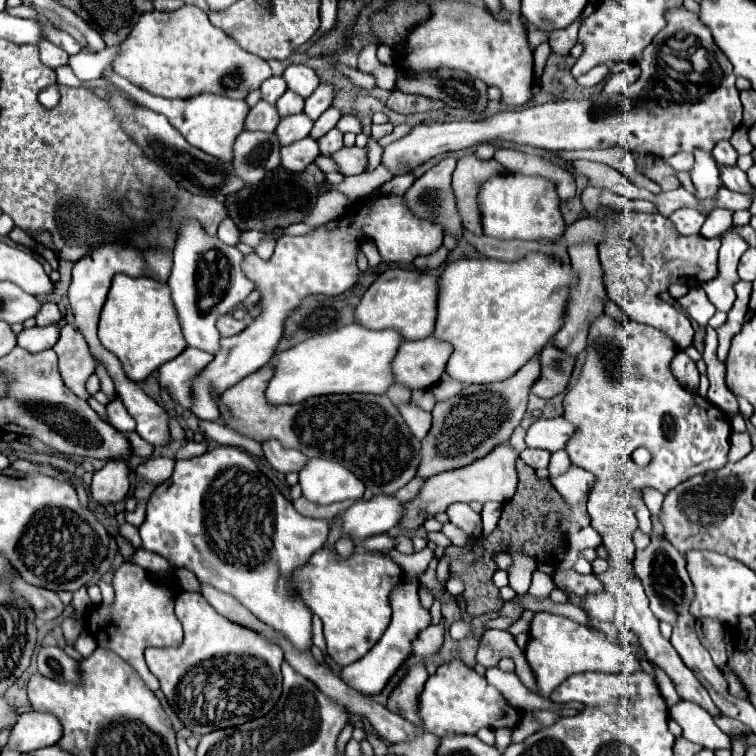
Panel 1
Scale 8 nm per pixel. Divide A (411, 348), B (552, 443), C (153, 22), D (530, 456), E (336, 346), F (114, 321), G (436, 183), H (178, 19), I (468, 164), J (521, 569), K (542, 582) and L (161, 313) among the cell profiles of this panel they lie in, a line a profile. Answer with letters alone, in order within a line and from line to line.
A
B
C H
D
E
F L
G
I
J
K

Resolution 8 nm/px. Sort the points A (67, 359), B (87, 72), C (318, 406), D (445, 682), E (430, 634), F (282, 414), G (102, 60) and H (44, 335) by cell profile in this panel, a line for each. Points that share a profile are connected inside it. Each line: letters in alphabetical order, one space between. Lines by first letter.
A
B G
C F
D
E
H

